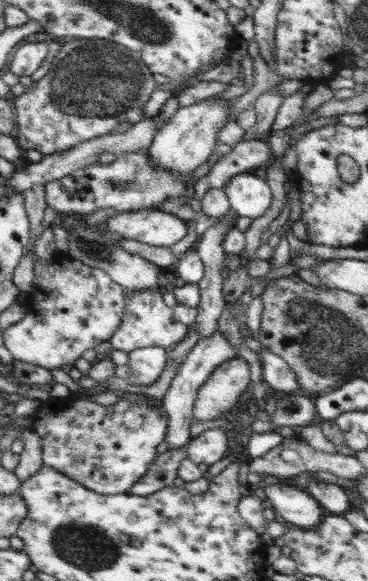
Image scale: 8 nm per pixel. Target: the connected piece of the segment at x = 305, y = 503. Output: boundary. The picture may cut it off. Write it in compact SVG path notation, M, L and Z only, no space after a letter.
M266 480L264 493L265 503L274 507L278 519L284 524L310 530L318 526L324 516L318 501L297 486Z

